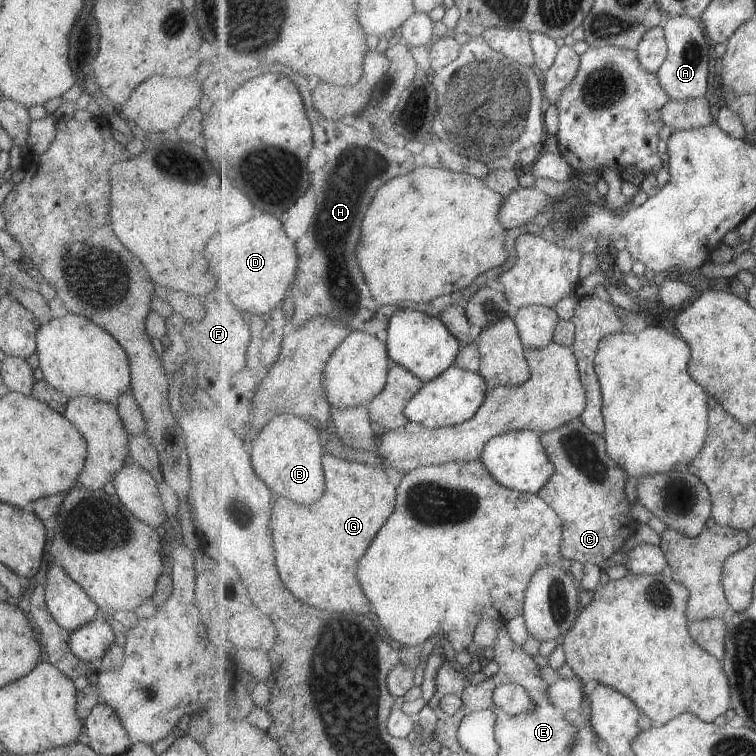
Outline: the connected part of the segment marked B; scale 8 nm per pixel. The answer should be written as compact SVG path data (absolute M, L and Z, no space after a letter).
M281 413L258 434L253 450L253 466L267 486L299 504L315 504L327 490L323 470L324 430L314 421L293 413Z

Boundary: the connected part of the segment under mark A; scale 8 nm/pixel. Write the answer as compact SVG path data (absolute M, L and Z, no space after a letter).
M689 15L667 17L663 27L668 42L668 57L659 69L658 77L661 86L669 93L673 100L688 100L703 97L709 90L709 76L711 76L711 56L706 30L701 22Z

